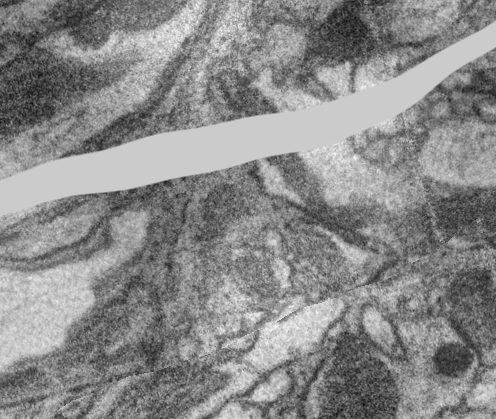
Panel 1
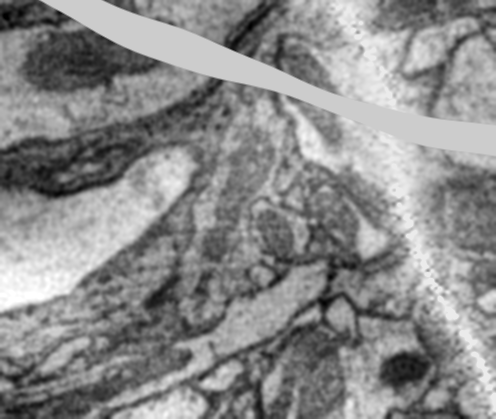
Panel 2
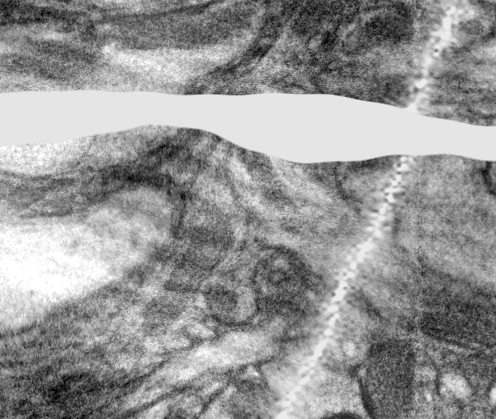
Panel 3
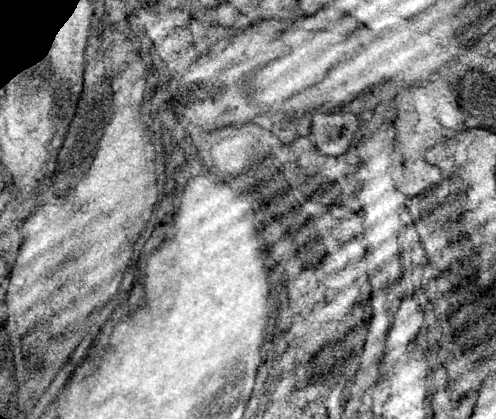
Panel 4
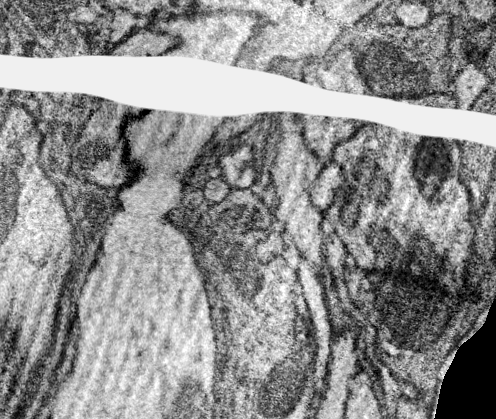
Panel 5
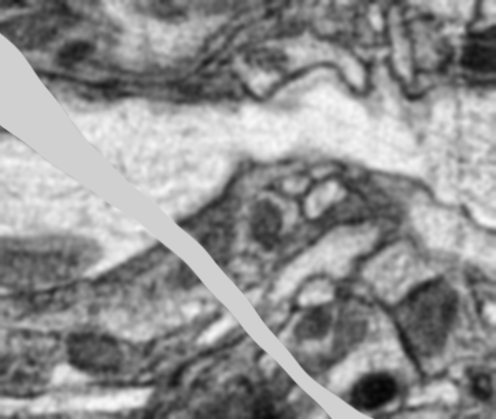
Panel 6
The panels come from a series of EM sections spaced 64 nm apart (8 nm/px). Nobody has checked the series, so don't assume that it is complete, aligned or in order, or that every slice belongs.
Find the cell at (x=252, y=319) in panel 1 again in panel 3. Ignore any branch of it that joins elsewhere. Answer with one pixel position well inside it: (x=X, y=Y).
(x=198, y=331)

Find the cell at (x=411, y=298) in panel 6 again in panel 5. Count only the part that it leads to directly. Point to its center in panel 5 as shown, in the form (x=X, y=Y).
(x=400, y=60)

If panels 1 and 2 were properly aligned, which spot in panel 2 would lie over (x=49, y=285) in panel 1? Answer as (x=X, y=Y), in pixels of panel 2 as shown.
(x=65, y=226)

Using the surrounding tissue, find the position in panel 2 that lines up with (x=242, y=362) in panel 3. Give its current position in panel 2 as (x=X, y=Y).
(x=302, y=302)

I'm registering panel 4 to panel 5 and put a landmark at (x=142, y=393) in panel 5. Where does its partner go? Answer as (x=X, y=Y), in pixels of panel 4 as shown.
(x=192, y=338)

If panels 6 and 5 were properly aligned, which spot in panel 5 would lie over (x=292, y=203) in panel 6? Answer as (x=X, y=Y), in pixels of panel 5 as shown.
(x=229, y=195)

